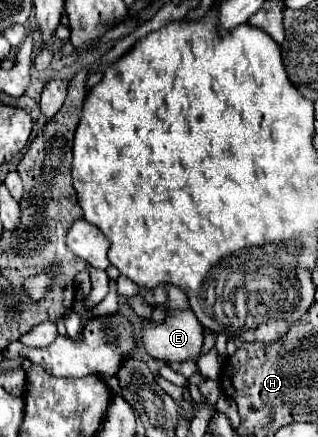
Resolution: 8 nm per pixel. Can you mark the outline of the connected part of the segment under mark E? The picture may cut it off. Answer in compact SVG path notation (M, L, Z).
M192 309L168 315L158 327L152 327L148 321L144 321L144 347L154 359L166 363L182 363L188 359L198 361L202 355L202 339L204 327L198 323Z

